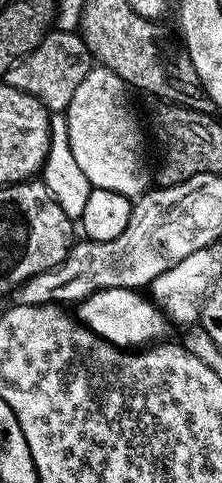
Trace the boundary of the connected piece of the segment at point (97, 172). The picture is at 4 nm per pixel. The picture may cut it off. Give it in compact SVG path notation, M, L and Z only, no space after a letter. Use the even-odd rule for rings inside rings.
M90 67L75 94L71 94L71 102L63 113L63 130L69 138L75 162L79 162L79 170L87 174L93 188L115 190L137 198L146 191L147 185L141 173L141 128L129 109L128 94L119 74L109 68Z

